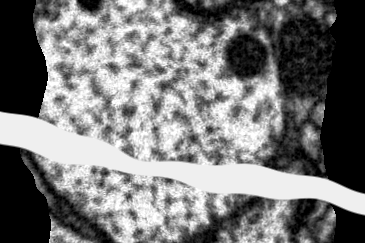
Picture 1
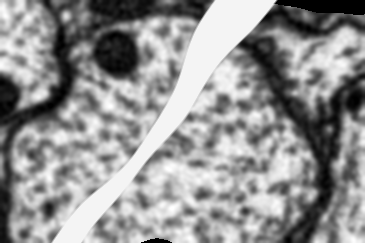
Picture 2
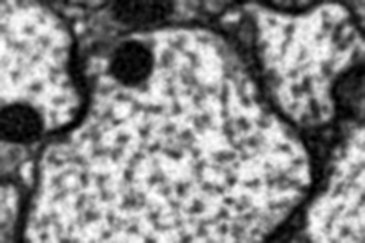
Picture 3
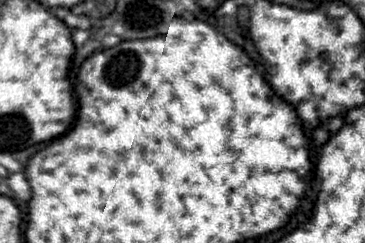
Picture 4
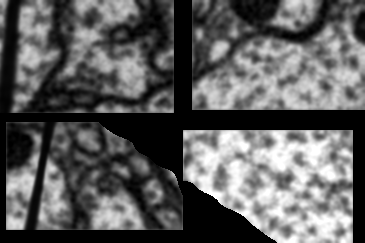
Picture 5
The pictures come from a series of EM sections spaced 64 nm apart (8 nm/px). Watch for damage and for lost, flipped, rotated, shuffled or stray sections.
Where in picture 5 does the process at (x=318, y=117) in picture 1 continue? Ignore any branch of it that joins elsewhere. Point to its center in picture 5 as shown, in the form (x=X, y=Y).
(x=89, y=139)

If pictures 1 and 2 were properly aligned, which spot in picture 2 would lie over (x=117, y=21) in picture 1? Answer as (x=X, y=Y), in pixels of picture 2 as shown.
(x=70, y=180)

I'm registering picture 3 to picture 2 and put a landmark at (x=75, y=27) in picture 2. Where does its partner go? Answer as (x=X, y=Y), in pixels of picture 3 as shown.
(x=90, y=37)

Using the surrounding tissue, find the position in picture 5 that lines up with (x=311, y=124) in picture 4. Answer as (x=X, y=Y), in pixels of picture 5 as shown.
(x=60, y=80)

